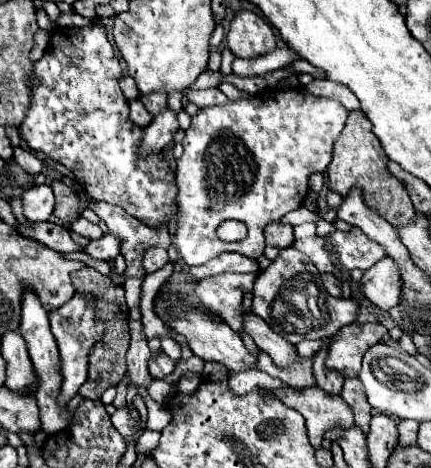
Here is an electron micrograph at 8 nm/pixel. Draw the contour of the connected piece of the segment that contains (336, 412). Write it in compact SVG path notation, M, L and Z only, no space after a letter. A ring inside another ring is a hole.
M282 385L280 389L268 391L268 395L304 415L308 437L314 449L322 445L324 433L328 429L354 425L354 417L346 401L340 395L328 395L318 387L292 389L288 385Z

